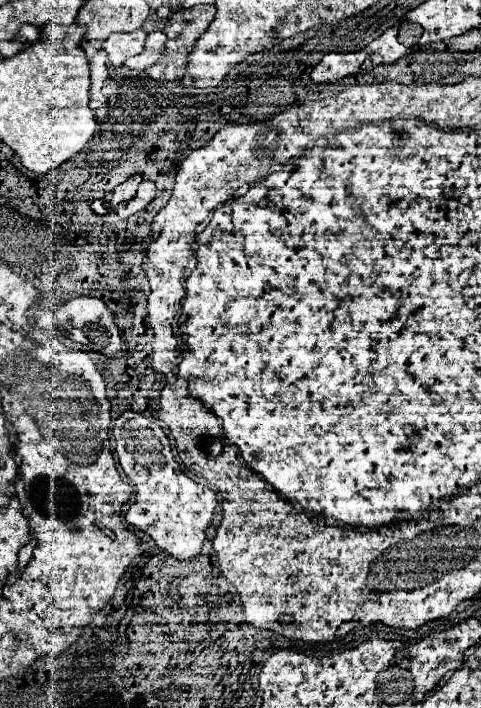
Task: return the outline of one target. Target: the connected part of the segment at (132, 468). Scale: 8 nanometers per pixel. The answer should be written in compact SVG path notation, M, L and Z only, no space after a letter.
M126 409L120 421L124 427L114 431L116 453L124 473L136 487L136 503L128 509L126 521L132 527L148 533L154 543L174 559L196 559L202 553L206 529L210 527L216 513L216 493L202 483L194 483L190 477L178 471L170 441L166 433L154 423L154 419Z

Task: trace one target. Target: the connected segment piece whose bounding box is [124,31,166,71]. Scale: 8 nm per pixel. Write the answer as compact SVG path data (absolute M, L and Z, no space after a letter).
M156 31L156 33L150 33L146 37L146 45L144 45L144 51L132 59L126 59L124 61L124 67L128 69L136 69L136 71L144 71L148 69L152 63L156 63L162 55L162 49L164 49L164 43L166 43L166 35L162 31Z

